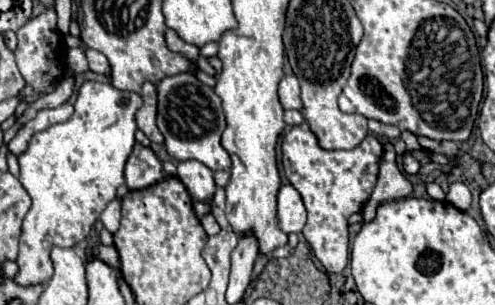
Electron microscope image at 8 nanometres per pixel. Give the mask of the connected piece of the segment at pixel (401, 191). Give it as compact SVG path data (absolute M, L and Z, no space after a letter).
M388 143L384 145L384 157L380 163L380 175L378 175L378 183L366 203L364 209L364 221L372 221L376 215L376 207L384 201L394 201L394 199L404 199L412 193L412 185L410 181L400 173L400 169L396 167L396 153L394 147Z

